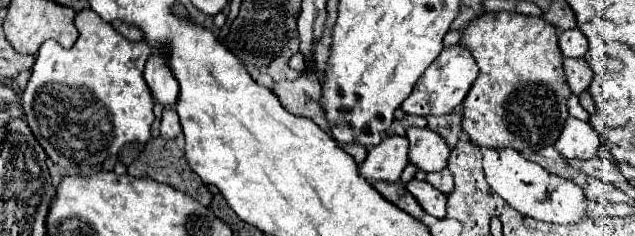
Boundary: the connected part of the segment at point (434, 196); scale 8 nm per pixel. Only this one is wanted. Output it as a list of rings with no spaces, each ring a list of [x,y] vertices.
[[[411,179],[407,183],[407,189],[409,193],[419,199],[419,205],[433,217],[445,217],[445,207],[447,207],[447,195],[441,193],[439,189],[435,189],[431,183],[427,181],[417,181],[417,179]]]

